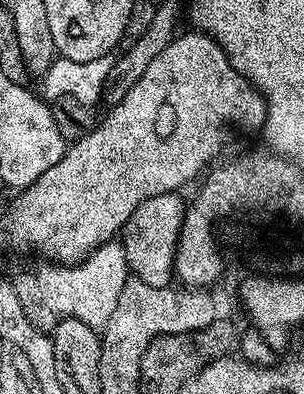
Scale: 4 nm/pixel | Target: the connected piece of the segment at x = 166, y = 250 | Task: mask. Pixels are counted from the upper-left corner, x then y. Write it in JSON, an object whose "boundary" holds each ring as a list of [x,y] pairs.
{"boundary":[[[178,192],[152,196],[148,200],[144,200],[140,204],[140,208],[136,208],[136,212],[132,212],[132,216],[124,227],[124,245],[126,248],[126,265],[133,277],[144,280],[153,286],[167,285],[168,280],[166,280],[166,277],[171,277],[172,274],[174,259],[180,249],[182,220],[185,218],[188,209],[187,203],[185,201],[182,203],[182,196]]]}

